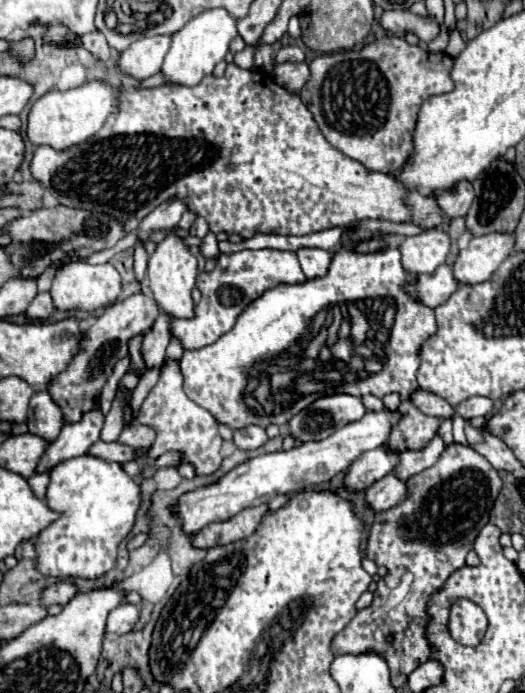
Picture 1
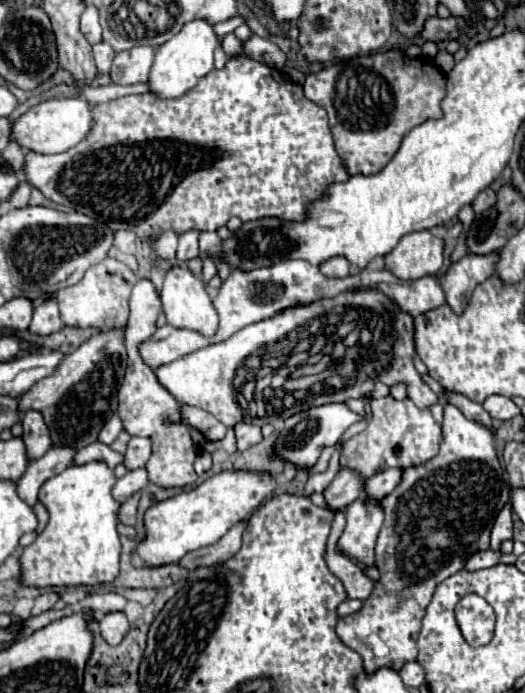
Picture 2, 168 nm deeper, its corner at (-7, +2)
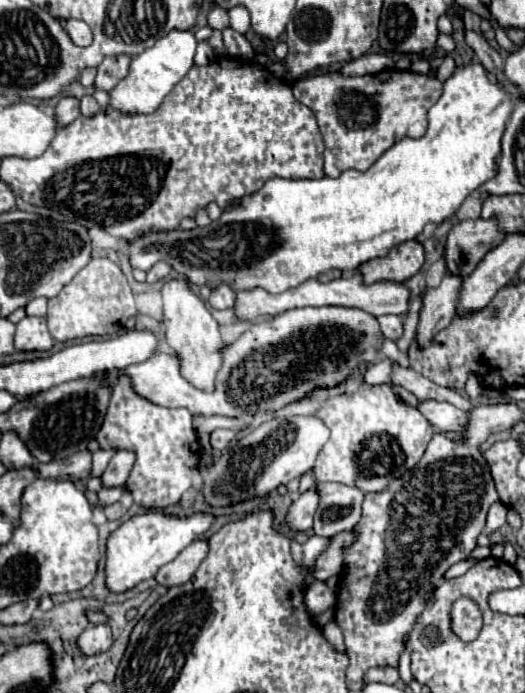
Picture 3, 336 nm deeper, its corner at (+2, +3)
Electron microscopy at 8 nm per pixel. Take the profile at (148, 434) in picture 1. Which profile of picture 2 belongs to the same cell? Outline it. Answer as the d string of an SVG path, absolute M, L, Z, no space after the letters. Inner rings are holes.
M131 438L123 464L127 470L137 470L147 464L149 456L151 456L151 440L149 438Z

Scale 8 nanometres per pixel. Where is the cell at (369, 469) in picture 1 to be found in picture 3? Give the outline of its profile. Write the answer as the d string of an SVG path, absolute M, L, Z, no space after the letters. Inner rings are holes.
M308 489L292 503L292 507L288 511L288 525L292 527L292 531L310 529L316 509L318 509L318 491Z

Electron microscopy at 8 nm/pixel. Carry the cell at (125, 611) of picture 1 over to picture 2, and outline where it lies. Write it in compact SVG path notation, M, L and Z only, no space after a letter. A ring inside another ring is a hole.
M123 612L105 614L103 622L99 622L99 624L101 624L101 636L109 646L117 646L129 632L129 622Z

